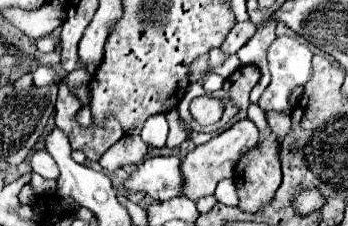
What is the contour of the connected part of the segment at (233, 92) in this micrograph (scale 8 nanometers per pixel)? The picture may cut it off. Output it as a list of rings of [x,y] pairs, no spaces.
[[[242,66],[242,68],[238,68],[232,76],[228,76],[226,80],[224,80],[224,90],[228,92],[228,96],[234,100],[234,104],[238,104],[238,114],[230,120],[230,124],[226,125],[226,129],[232,127],[234,122],[238,122],[238,120],[242,120],[244,116],[246,116],[246,110],[248,110],[248,106],[250,106],[250,90],[252,90],[252,86],[256,86],[256,82],[258,82],[258,76],[260,72],[256,70],[256,66]]]

